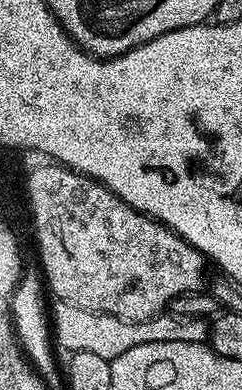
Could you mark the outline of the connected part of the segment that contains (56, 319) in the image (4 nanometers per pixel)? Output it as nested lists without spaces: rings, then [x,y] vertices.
[[[59,303],[56,306],[53,309],[53,341],[59,349],[67,349],[68,354],[93,351],[93,355],[101,355],[101,359],[111,362],[117,359],[117,355],[125,355],[125,351],[141,343],[197,343],[206,342],[209,337],[206,320],[203,322],[199,317],[178,317],[172,311],[164,311],[144,321],[126,321],[108,313],[85,311],[85,307],[76,305]]]

